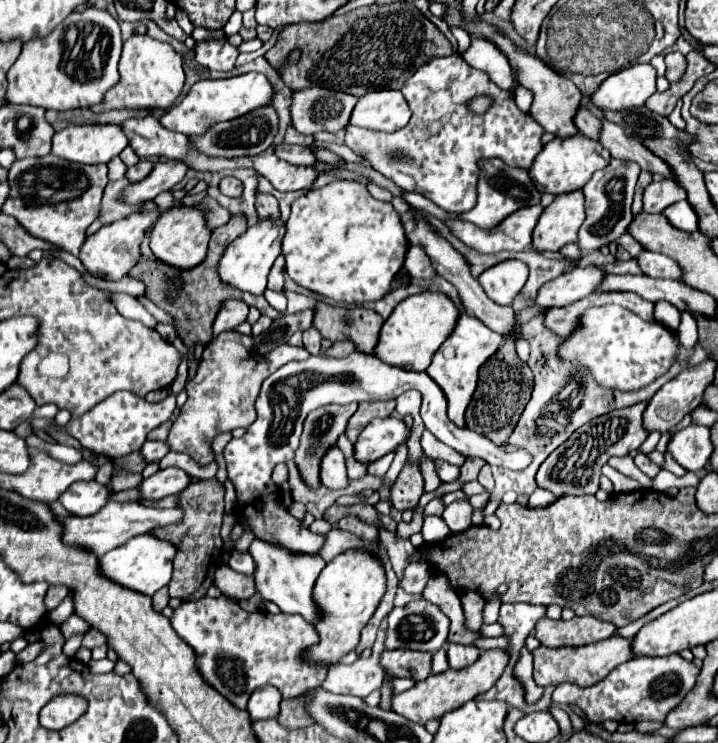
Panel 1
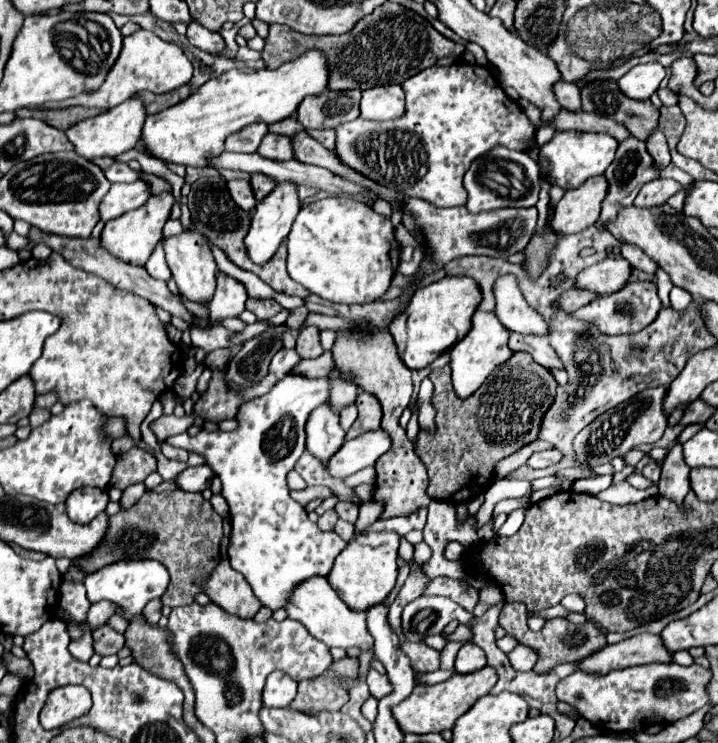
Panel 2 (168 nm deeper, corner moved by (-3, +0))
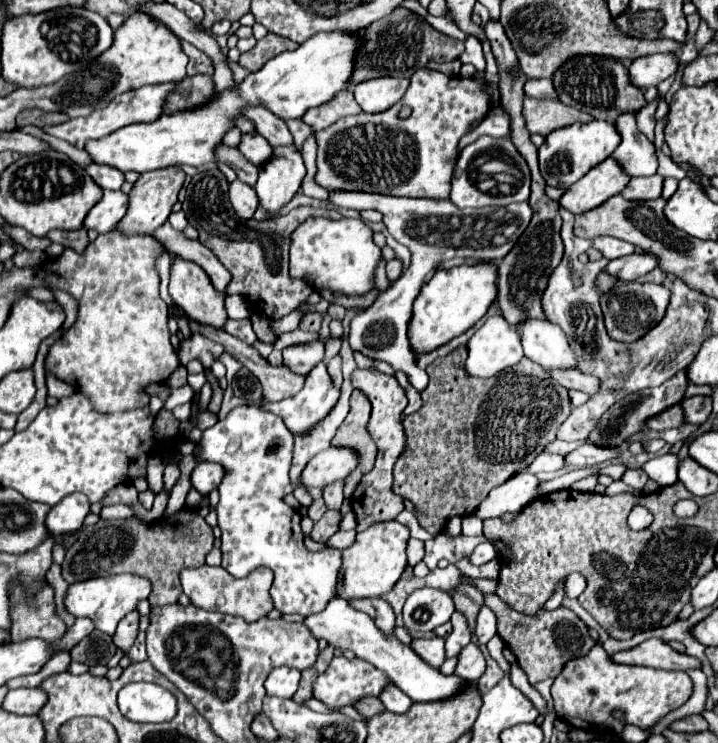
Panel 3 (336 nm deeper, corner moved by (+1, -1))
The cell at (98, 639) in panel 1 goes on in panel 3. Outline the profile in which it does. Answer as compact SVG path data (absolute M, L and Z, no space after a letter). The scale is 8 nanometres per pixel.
M94 630L88 638L78 642L70 650L70 654L72 654L74 662L84 662L88 666L108 664L108 660L116 654L116 646L112 642L112 636L108 636L100 630Z

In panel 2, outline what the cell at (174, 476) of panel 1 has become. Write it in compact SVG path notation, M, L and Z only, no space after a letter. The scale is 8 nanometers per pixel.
M198 465L198 467L186 467L178 477L176 483L184 491L204 491L212 483L212 469L208 465Z

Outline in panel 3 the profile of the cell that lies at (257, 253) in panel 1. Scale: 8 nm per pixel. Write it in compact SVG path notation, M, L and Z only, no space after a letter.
M294 146L274 148L272 158L260 168L260 178L254 186L260 206L268 216L278 214L296 196L304 176L302 154Z

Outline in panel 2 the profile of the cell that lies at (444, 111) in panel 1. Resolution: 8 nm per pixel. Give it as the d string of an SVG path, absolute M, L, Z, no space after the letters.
M456 61L456 65L448 67L434 65L404 81L402 89L406 93L406 111L400 119L368 121L358 117L356 121L338 125L334 129L334 151L336 157L340 157L340 163L348 165L356 173L362 173L370 181L384 185L386 189L396 189L398 193L430 201L438 207L464 205L466 191L462 187L462 177L476 157L484 155L496 145L524 151L526 141L534 139L534 125L528 121L528 117L524 117L520 105L504 93L498 79L488 67L466 65L464 61Z

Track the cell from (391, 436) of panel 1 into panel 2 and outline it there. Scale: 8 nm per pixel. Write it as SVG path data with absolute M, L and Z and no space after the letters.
M368 431L352 441L346 441L336 455L332 455L326 463L324 469L332 477L348 477L364 467L370 467L378 461L380 455L384 455L390 449L390 437L386 431Z

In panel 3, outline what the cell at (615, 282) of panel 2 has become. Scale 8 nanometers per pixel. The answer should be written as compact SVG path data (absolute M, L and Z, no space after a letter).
M632 254L632 256L610 260L604 272L618 280L636 280L652 272L654 268L656 268L656 258L652 254Z

